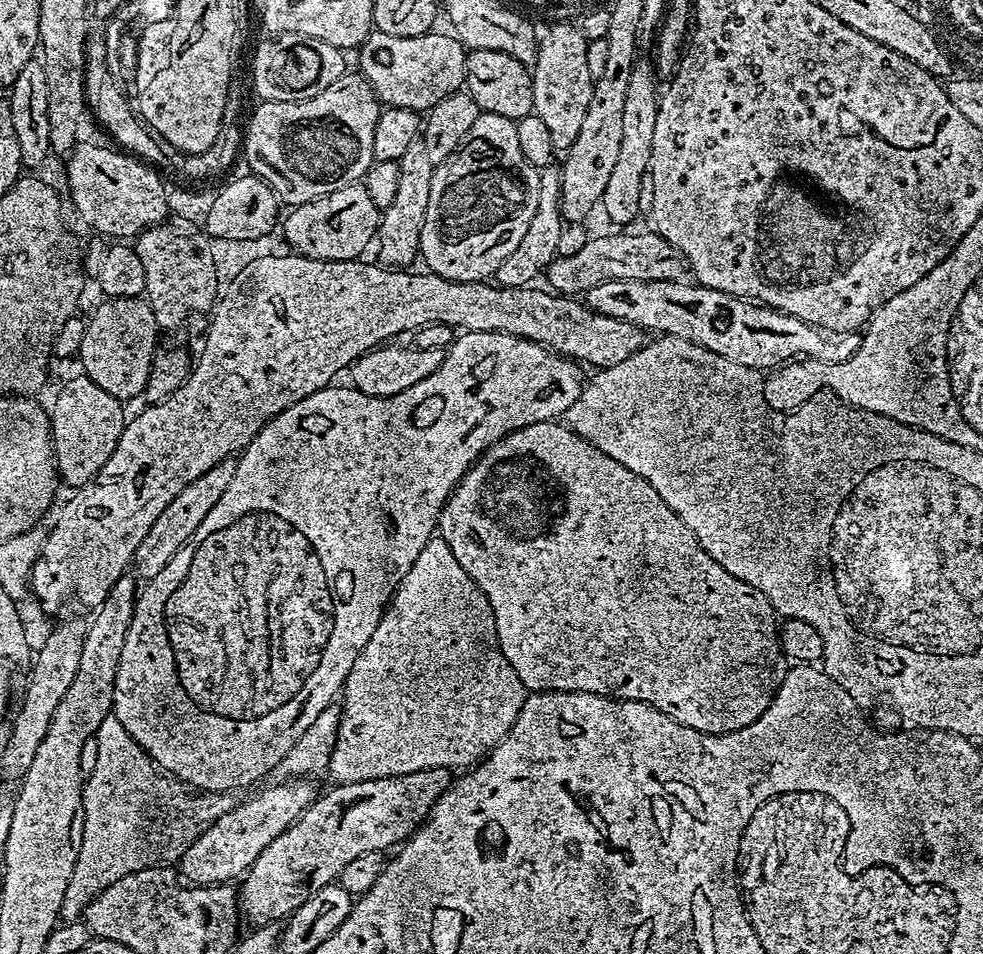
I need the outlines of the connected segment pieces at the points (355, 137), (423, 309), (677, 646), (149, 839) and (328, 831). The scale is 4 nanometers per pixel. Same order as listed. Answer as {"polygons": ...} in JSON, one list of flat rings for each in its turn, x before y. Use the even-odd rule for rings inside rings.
{"polygons":[[[345,79,330,85,325,92,308,100,263,101,257,103,256,113,248,120,242,137,242,158,253,175,267,181,271,191,288,206,309,204,323,196,334,194,346,186,363,181,364,175,374,163,374,132,378,125,382,105,363,79],[272,168,280,176,272,176]],[[269,254,266,257,258,258,256,262,252,262,246,270,242,271,242,274,223,285,216,307,210,313,212,321,209,322,208,333,204,336,204,349,200,352,200,361,197,364,195,361,194,367,188,375,188,381,178,390,174,390,174,394,166,402,145,407,143,409,145,412,138,413,133,420,131,417,125,423,122,434,118,438,118,446,114,450,114,454,110,454,106,466,102,466,100,473,77,491,80,493,73,500,65,502,64,509,61,510,60,517,56,520,56,525,49,530,48,536,46,532,46,535,43,537,40,557,35,562,30,581,31,595,33,597,36,595,37,602,46,611,56,612,67,600,72,599,76,599,82,607,89,608,89,610,100,608,106,602,114,582,118,582,118,578,129,571,142,538,146,538,146,534,150,534,150,526,154,526,154,522,158,522,158,514,162,514,162,510,166,510,166,506,170,506,170,502,174,502,174,498,178,498,178,494,182,494,182,490,186,490,186,486,190,486,190,482,194,482,196,478,202,478,202,474,206,474,214,466,218,466,224,460,243,452,247,448,248,443,263,430,264,425,269,420,273,420,280,412,284,412,290,406,294,406,302,398,329,387,335,381,332,379,343,368,344,371,351,369,352,363,357,358,364,356,367,352,372,351,373,348,387,345,393,338,400,338,396,336,402,335,403,332,412,334,430,324,445,324,446,327,463,330,465,333,505,332,511,336,533,340,536,344,543,344,544,347,551,348,552,351,559,352,561,356,566,356,569,360,575,360,581,365,593,364,593,369,596,370,618,366,618,362,626,362,628,358,642,351,646,345,646,339,644,339,644,336,646,337,645,329,639,328,630,322,622,322,622,318,610,318,606,314,598,314,593,308,585,306,579,299,571,296,553,294,548,290,539,292,536,286,501,288,492,282,471,284,470,282,454,282,453,280,447,280,441,276,431,274,419,276,416,272,391,272,388,268,379,268,376,264,367,264,367,259,364,258,354,260,312,260,308,256,299,254,287,255,275,256,275,254]],[[559,419,534,422,530,426,520,428,517,432,510,432,483,453,476,463,468,469,464,479,456,485,448,503,445,504,444,511,438,521,438,536,441,541,444,539,448,543,446,545,447,551,452,552,454,558,458,558,458,566,462,566,462,570,466,570,466,574,470,574,473,582,480,587,482,594,486,594,486,598,494,610,494,622,502,654,506,654,506,662,510,662,510,666,514,666,514,674,518,674,522,686,529,693,585,692,598,696,611,696,614,700,644,702,654,706,654,710,662,710,662,714,666,714,666,718,674,718,674,722,678,722,682,726,690,726,690,730,698,730,711,736,721,736,727,732,742,730,742,726,750,726,750,722,757,720,766,710,766,706,770,706,770,702,776,699,776,692,779,691,782,683,782,671,780,672,781,637,778,635,778,624,776,626,777,617,768,601,753,592,750,586,746,586,738,578,734,578,734,574,722,570,722,566,718,566,718,562,714,562,714,558,710,558,710,554,706,554,706,550,694,539,687,526,676,517,674,510,670,510,670,506,666,506,666,502,662,502,662,498,658,498,658,490,654,490,654,486,650,486,650,482,643,480,641,476,630,474,630,470,626,470,620,462,614,462,612,458,602,454,602,450,598,450,590,442,583,440,574,429]],[[115,714,102,718,102,726,98,726,94,737,94,748,95,744,96,757,93,760,91,757,90,771,84,782,82,846,78,850,78,862,74,862,74,874,70,874,70,886,66,886,66,898,62,898,60,919,64,922,79,921,84,908,92,903,95,896,131,872,154,868,161,862,175,861,178,854,189,848,215,820,234,807,232,792,195,792,179,776,165,772,152,760,152,755,134,742]],[[435,768,425,772,415,772,405,776,391,776,382,780,367,780,354,784,338,784,329,787,329,792,317,795,316,799,301,816,286,829,249,867,238,888,238,908,253,920,252,924,263,926,283,921,292,915,302,902,306,902,322,886,339,881,342,870,354,858,362,858,367,852,383,853,384,848,395,849,404,843,428,818,436,800,448,789,454,779,446,768]]]}

